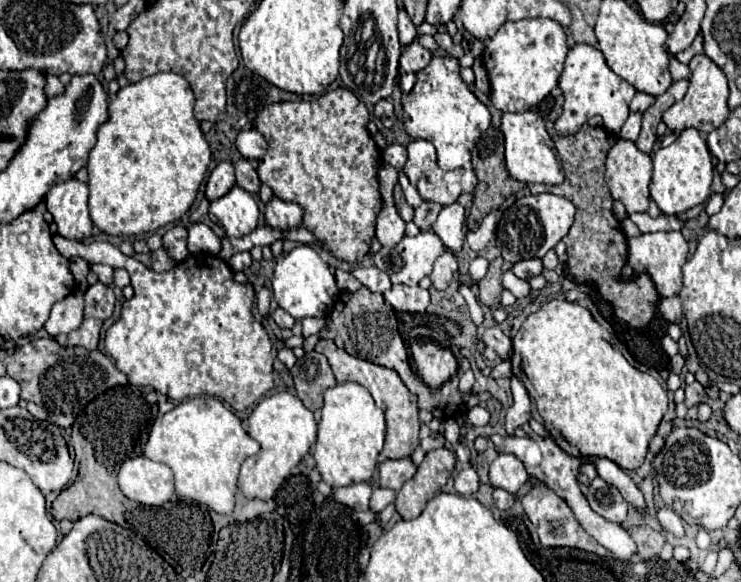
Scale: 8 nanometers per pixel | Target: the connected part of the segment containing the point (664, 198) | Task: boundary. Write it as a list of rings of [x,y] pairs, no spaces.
[[[685,128],[673,144],[667,148],[659,148],[653,154],[653,178],[651,178],[651,198],[659,206],[659,210],[667,216],[685,212],[697,204],[707,202],[711,196],[713,182],[713,164],[711,152],[703,134],[695,128]]]

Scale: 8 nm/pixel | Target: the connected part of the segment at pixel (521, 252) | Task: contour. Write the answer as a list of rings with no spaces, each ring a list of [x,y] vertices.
[[[539,194],[539,196],[523,196],[513,202],[511,208],[503,212],[503,218],[497,224],[497,242],[501,246],[503,260],[515,264],[527,258],[543,258],[571,228],[575,218],[575,206],[555,194]]]

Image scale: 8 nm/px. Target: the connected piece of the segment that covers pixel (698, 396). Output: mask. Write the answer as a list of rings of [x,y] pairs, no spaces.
[[[693,382],[693,384],[685,386],[685,404],[687,404],[687,408],[697,406],[703,400],[703,396],[705,396],[705,388],[699,382]]]

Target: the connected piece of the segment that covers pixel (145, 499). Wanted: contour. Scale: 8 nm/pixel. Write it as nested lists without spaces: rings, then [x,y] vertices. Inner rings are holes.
[[[135,456],[123,462],[119,470],[119,486],[129,500],[145,506],[161,506],[175,494],[171,468],[145,456]]]

